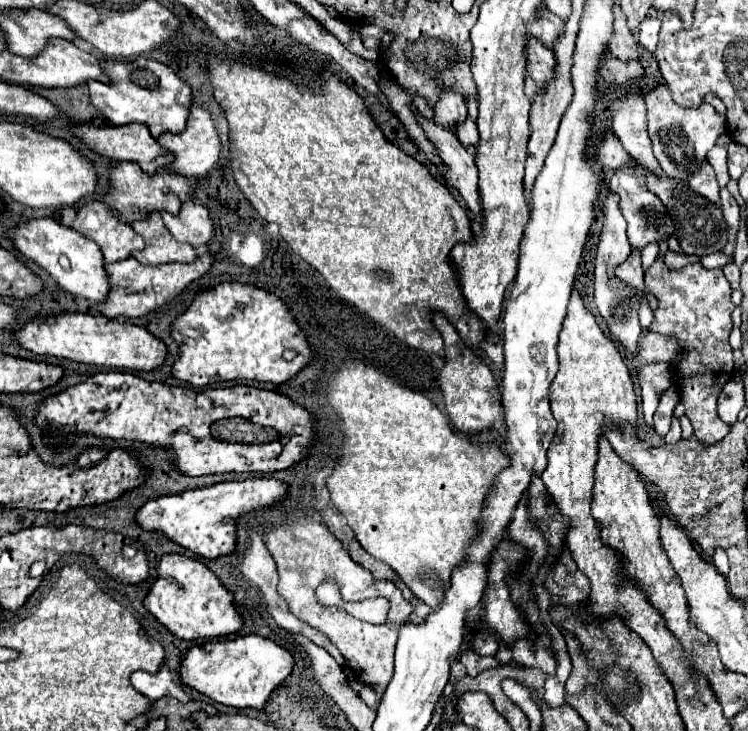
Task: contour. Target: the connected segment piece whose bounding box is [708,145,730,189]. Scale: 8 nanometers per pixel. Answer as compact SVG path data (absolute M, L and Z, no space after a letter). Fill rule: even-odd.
M716 145L710 153L708 153L708 163L714 167L714 173L718 177L720 189L726 187L726 183L730 181L728 169L726 169L726 147L724 145Z

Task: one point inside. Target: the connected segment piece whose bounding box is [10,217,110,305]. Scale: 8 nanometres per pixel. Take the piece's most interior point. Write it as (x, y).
(43, 240)

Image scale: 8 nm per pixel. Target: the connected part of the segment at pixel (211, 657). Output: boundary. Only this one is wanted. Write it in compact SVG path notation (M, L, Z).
M244 635L228 641L206 641L192 647L182 659L180 679L222 705L262 709L270 695L290 677L294 665L294 657L278 643L262 635Z

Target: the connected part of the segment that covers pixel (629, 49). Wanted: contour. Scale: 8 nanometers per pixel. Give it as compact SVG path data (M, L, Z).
M616 3L614 15L616 15L616 23L614 23L614 37L610 43L610 53L620 61L638 61L638 45L636 45L630 29L626 27L624 13L620 11L618 3Z

